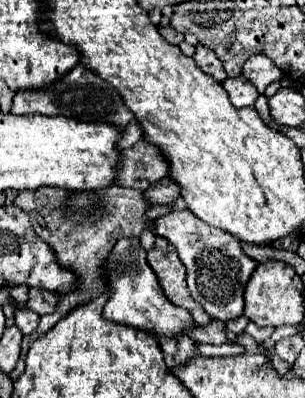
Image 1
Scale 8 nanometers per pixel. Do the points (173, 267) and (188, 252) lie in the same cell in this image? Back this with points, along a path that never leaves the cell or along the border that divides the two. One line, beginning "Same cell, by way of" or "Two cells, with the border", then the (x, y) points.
Two cells, with the border (157, 236), (165, 237), (172, 243), (173, 248), (176, 248), (178, 257), (184, 263), (187, 271), (186, 281), (191, 298), (195, 301)

